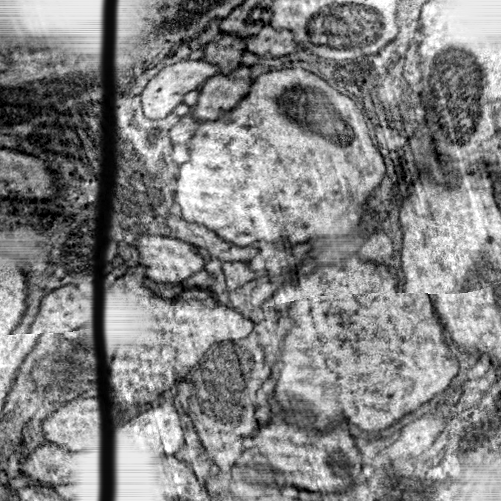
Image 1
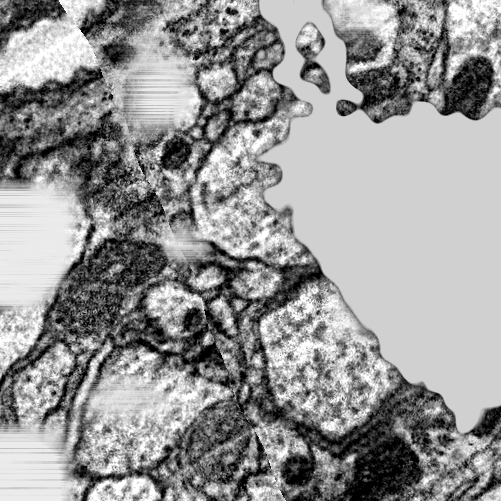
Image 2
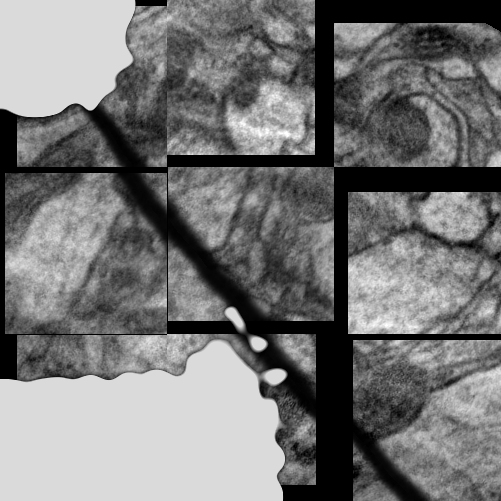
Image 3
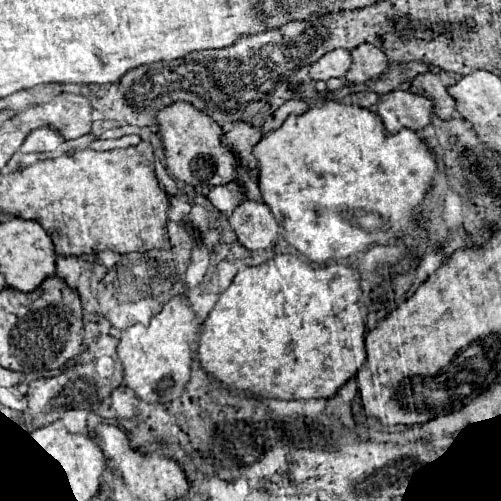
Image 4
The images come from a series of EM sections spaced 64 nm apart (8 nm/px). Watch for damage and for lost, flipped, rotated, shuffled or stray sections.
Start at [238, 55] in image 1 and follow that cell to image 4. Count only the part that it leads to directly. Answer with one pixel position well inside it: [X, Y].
[369, 63]

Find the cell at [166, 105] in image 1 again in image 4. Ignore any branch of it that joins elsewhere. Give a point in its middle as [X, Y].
[337, 63]

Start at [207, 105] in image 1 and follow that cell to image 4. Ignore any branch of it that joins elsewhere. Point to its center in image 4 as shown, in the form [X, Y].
[396, 111]

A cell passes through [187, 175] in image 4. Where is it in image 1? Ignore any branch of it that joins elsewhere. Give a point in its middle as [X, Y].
[167, 260]

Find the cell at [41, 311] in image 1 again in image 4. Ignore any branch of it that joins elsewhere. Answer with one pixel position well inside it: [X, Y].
[69, 115]

